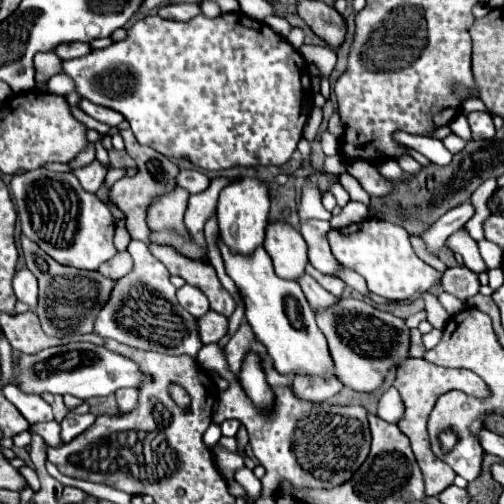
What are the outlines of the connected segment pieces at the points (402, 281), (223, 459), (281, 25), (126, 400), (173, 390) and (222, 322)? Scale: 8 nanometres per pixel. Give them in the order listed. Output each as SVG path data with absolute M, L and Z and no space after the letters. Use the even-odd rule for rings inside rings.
M369 217L361 223L353 223L345 229L331 229L329 243L331 243L331 251L337 257L337 261L341 261L343 265L357 271L365 279L367 289L371 293L375 293L383 299L389 299L389 301L423 295L441 277L435 269L427 267L427 263L423 263L415 255L411 243L409 243L407 231L389 221L379 221L379 219Z
M221 445L213 447L213 459L215 459L215 465L227 483L233 483L233 471L245 465L245 459L239 451L229 451Z
M281 17L281 19L265 19L265 23L273 29L273 31L277 31L279 35L283 35L283 37L287 37L289 35L289 31L291 31L291 25Z
M129 387L129 389L119 389L115 393L117 397L117 407L119 407L119 413L129 413L135 405L137 405L137 389Z
M171 383L171 385L169 385L169 395L173 397L173 401L175 401L183 411L189 407L189 395L185 393L185 389L183 389L181 385Z
M207 311L203 317L197 319L199 321L199 333L201 333L201 341L203 345L209 343L217 343L225 333L227 333L227 325L229 319L215 313L215 311Z

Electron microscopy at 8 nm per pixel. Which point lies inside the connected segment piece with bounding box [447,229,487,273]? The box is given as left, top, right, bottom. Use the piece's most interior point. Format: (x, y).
(460, 242)

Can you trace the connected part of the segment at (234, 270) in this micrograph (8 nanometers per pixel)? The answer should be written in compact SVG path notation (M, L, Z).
M217 237L217 247L223 257L227 275L233 279L233 283L237 285L243 297L245 319L251 325L257 339L267 347L267 353L273 359L275 369L281 375L295 371L295 373L309 373L331 379L333 361L327 349L327 341L315 323L315 313L309 307L299 283L277 277L273 271L273 263L263 247L257 247L247 257L229 251L229 247L219 237Z

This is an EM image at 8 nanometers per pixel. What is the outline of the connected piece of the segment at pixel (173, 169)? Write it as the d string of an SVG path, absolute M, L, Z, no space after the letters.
M125 129L121 131L121 137L125 141L125 151L137 161L137 175L135 177L123 177L119 179L113 189L111 189L111 197L113 201L117 203L117 207L125 213L125 221L127 221L127 231L131 233L133 239L139 239L139 241L149 241L149 227L147 227L147 221L145 221L145 215L147 215L147 207L149 203L153 201L153 197L157 195L165 195L169 193L177 183L175 183L175 177L179 173L177 165L173 165L165 155L153 151L151 147L145 147L145 145L139 145L133 131L131 129Z

